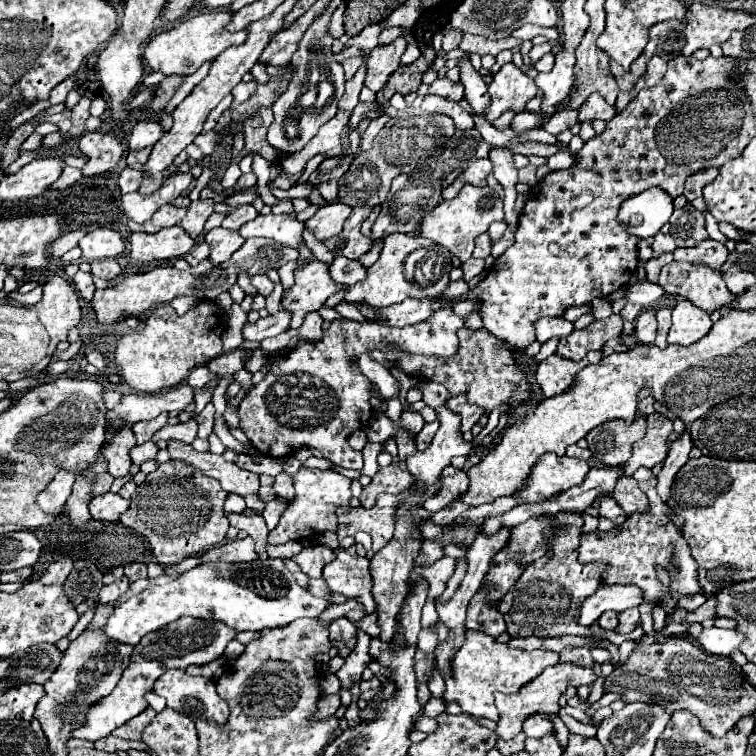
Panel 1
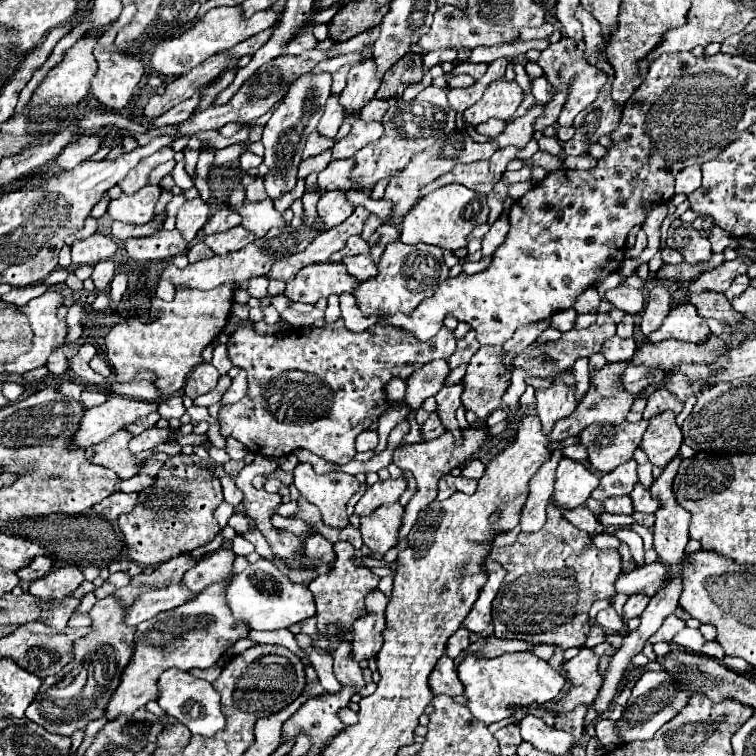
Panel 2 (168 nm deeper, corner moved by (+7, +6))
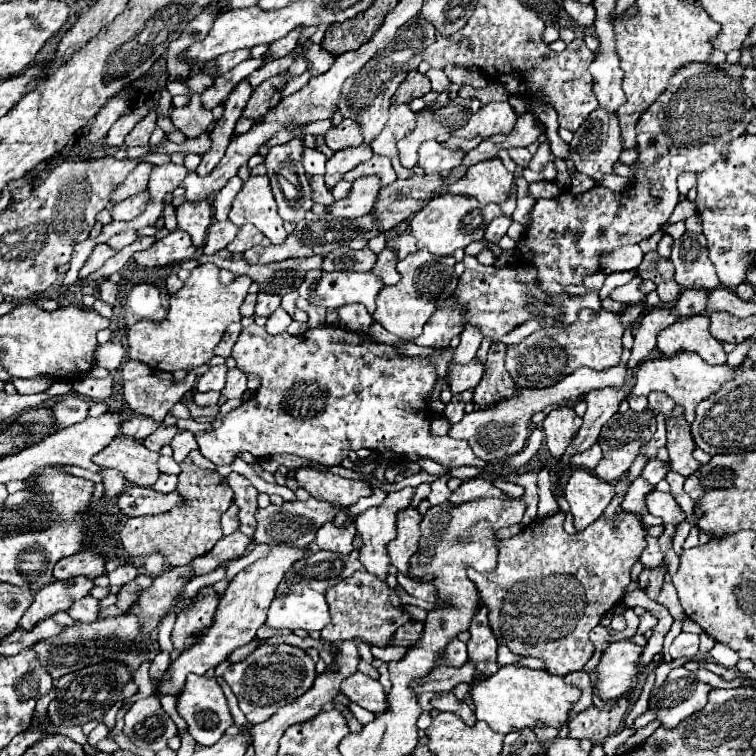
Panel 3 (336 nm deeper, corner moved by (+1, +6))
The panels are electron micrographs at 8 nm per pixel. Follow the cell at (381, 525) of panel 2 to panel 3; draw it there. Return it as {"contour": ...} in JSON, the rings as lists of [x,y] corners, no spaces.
{"contour":[[[414,508],[400,510],[396,516],[396,538],[388,542],[388,556],[390,562],[404,574],[408,574],[408,558],[416,552],[418,546],[418,524],[420,524],[420,514]]]}

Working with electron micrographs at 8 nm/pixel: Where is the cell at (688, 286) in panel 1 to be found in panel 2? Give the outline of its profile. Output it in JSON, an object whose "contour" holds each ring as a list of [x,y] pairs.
{"contour":[[[718,292],[692,294],[690,302],[696,306],[698,314],[704,318],[714,318],[720,324],[728,324],[728,326],[738,326],[742,322],[742,314],[732,310],[732,306],[724,294],[718,294]]]}

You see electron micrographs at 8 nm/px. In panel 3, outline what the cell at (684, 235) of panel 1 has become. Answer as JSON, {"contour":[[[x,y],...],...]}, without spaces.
{"contour":[[[692,234],[674,240],[670,260],[676,266],[674,278],[682,288],[712,290],[720,286],[716,270],[708,258],[708,248]]]}

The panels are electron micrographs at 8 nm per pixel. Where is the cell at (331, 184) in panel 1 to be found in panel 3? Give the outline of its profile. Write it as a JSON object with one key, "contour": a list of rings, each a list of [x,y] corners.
{"contour":[[[374,154],[370,160],[358,164],[356,168],[352,168],[348,174],[342,176],[342,180],[354,182],[356,178],[360,178],[360,176],[370,176],[370,174],[376,174],[376,176],[380,178],[382,186],[388,186],[390,182],[396,180],[396,172],[394,172],[390,160],[384,158],[384,156],[378,156],[378,154]]]}

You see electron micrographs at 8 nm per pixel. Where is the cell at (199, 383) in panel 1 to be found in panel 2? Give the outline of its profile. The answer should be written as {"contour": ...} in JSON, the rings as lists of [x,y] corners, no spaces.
{"contour":[[[200,364],[188,376],[186,386],[184,386],[184,394],[194,400],[200,394],[206,394],[206,392],[214,390],[218,378],[220,378],[220,374],[218,374],[218,370],[212,364]]]}

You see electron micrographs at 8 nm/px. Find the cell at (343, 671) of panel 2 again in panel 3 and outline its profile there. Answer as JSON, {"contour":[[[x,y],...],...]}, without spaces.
{"contour":[[[362,672],[346,678],[344,682],[348,684],[342,684],[340,686],[340,692],[346,694],[350,698],[350,702],[354,704],[360,704],[362,708],[370,710],[370,712],[380,712],[384,710],[386,706],[386,694],[382,690],[380,684],[372,684],[372,682],[378,682],[378,680],[372,680],[368,676],[364,676]]]}

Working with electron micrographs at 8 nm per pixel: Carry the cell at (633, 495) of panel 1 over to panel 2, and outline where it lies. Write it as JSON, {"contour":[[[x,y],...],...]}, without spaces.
{"contour":[[[638,482],[630,494],[632,502],[634,502],[634,510],[638,512],[646,512],[646,514],[656,514],[658,512],[658,500]]]}

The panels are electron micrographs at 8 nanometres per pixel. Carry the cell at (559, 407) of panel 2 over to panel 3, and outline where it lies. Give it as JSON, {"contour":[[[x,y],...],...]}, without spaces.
{"contour":[[[560,406],[560,408],[552,410],[546,416],[546,420],[542,422],[548,450],[556,460],[560,460],[560,456],[564,454],[568,440],[580,428],[580,422],[582,422],[582,418],[570,406]]]}

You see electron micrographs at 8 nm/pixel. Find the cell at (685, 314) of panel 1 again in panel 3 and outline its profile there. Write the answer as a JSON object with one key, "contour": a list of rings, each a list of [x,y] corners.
{"contour":[[[704,314],[682,318],[658,334],[656,346],[666,356],[674,356],[678,350],[688,350],[700,354],[706,362],[712,364],[726,362],[722,342],[710,334],[708,326],[710,320]]]}

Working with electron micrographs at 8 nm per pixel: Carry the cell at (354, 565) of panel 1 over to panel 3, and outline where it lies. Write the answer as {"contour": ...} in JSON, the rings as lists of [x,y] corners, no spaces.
{"contour":[[[354,572],[344,582],[330,586],[324,592],[324,596],[330,606],[330,618],[332,618],[330,624],[322,630],[322,638],[328,642],[360,638],[372,646],[388,646],[394,636],[394,630],[410,620],[408,614],[390,604],[388,582],[376,578],[370,572]]]}

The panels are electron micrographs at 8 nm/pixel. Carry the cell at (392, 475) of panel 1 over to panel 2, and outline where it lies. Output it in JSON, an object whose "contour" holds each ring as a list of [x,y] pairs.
{"contour":[[[398,478],[398,480],[386,480],[386,482],[376,482],[374,486],[370,486],[364,496],[358,500],[356,504],[356,514],[362,518],[366,514],[372,514],[374,508],[382,506],[382,504],[390,504],[390,502],[398,502],[402,492],[406,490],[406,480]]]}

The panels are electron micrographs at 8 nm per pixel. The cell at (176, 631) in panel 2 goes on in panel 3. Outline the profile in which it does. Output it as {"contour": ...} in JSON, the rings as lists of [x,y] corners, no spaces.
{"contour":[[[274,546],[266,558],[256,560],[246,570],[238,572],[234,576],[234,580],[230,582],[230,586],[224,590],[224,594],[220,598],[220,604],[216,608],[212,624],[206,626],[196,636],[196,642],[190,644],[190,648],[186,648],[176,660],[170,662],[170,666],[164,670],[164,674],[162,674],[162,678],[160,678],[158,686],[156,686],[154,696],[156,698],[164,698],[164,696],[180,694],[180,690],[182,690],[182,686],[186,682],[186,676],[190,672],[202,676],[206,670],[212,670],[222,660],[226,660],[236,648],[248,644],[256,636],[256,630],[266,622],[266,612],[268,612],[268,606],[270,606],[270,602],[274,598],[274,592],[276,592],[280,580],[284,578],[288,568],[296,560],[300,560],[302,556],[304,554],[298,548]]]}

